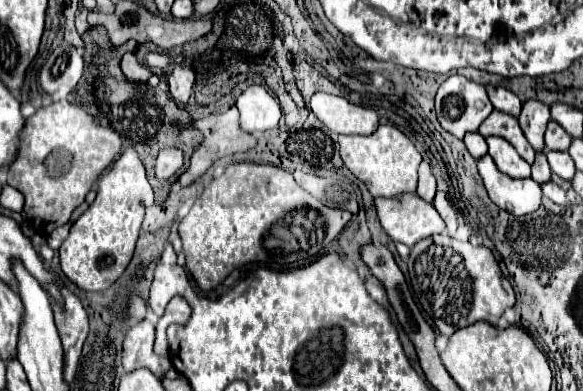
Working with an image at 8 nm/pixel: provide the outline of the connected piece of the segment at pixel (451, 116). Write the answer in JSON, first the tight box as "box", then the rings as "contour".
{"box":[436,76,494,138],"contour":[[[450,76],[444,80],[436,94],[436,114],[444,130],[456,138],[466,132],[476,132],[482,120],[494,110],[482,84],[464,76]]]}

